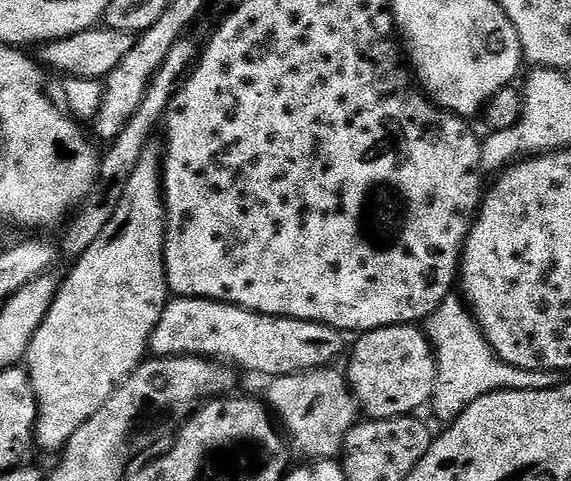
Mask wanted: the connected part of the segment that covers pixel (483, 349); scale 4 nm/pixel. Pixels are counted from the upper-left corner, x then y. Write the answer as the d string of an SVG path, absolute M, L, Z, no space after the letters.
M452 292L447 295L444 302L440 302L425 319L425 333L428 340L431 342L431 348L435 351L436 358L436 376L434 382L434 392L432 394L431 409L433 408L436 416L443 420L445 424L449 424L459 418L461 412L465 410L472 403L472 400L479 399L483 395L491 394L497 390L538 390L540 389L541 382L539 382L540 375L534 370L522 370L516 366L505 364L504 361L493 352L491 345L487 342L487 337L481 332L479 325L475 322L475 318L471 315L470 309L462 297L458 293Z

